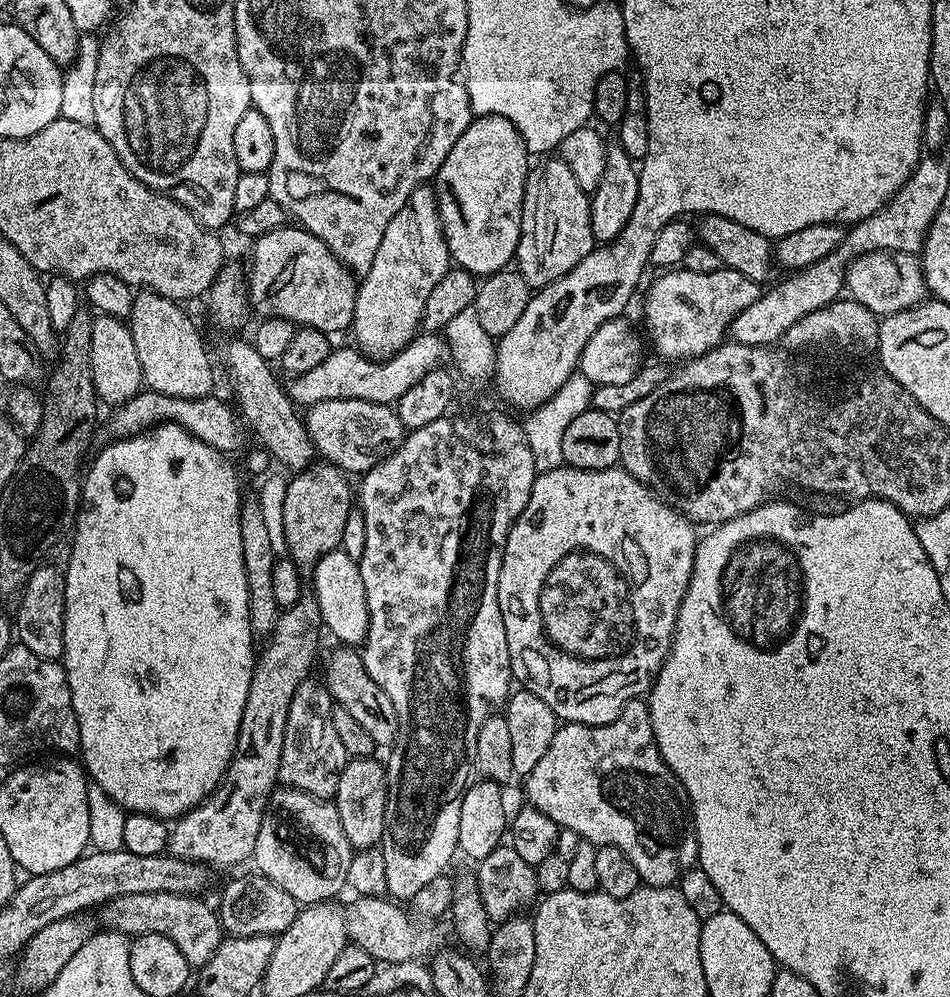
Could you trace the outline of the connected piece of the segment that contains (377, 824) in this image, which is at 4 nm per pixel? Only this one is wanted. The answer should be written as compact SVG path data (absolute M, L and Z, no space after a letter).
M357 756L349 759L342 770L334 803L342 831L353 850L375 848L384 839L386 826L386 802L388 801L388 769L372 756Z

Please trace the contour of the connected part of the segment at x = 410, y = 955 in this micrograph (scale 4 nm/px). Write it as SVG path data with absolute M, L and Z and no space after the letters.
M361 896L355 902L357 904L346 912L349 941L362 946L362 950L366 950L366 954L373 956L381 965L408 964L423 956L431 957L441 947L439 930L431 928L428 925L431 923L417 918L411 911L403 912L399 903L383 896Z

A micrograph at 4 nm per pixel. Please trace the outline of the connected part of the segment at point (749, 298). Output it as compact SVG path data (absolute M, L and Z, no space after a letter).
M683 266L677 267L675 270L664 270L659 273L660 277L657 278L656 281L653 282L652 285L649 286L648 288L648 293L645 294L644 296L644 328L646 331L648 331L648 336L650 339L652 339L652 344L654 347L656 347L656 352L660 356L669 356L670 359L676 360L672 362L678 362L681 361L683 358L691 358L694 356L705 356L705 354L710 351L712 348L717 348L720 343L729 335L730 329L732 327L732 320L735 316L738 314L742 314L742 310L746 310L746 306L751 306L755 300L760 296L760 293L762 291L761 285L757 283L757 281L751 280L750 278L746 278L746 274L738 274L738 270L730 270L729 268L726 267L721 267L718 270L714 270L710 274L694 274L692 271L689 270L689 268L685 268Z

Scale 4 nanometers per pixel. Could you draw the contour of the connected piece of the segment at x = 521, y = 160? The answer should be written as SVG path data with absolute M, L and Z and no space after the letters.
M501 116L475 117L462 138L454 142L450 154L446 154L446 162L442 162L442 166L436 171L434 191L448 255L455 267L483 278L505 271L515 261L522 230L522 202L529 167L530 153L522 134L518 134L514 122Z

